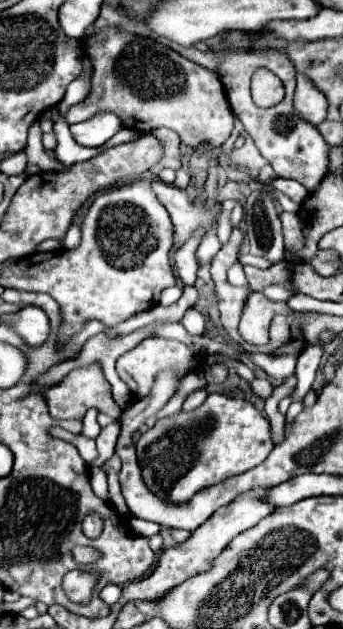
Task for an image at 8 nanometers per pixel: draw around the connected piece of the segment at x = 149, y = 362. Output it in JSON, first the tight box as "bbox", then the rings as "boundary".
{"bbox":[116,338,202,398],"boundary":[[[146,338],[142,340],[136,348],[132,348],[130,352],[122,354],[118,360],[116,360],[116,372],[120,376],[120,380],[130,388],[130,392],[136,396],[136,398],[142,398],[146,396],[146,392],[150,392],[152,384],[154,384],[154,376],[160,372],[160,370],[166,370],[166,368],[182,368],[182,374],[198,368],[202,358],[198,358],[190,348],[186,348],[182,342],[176,342],[176,340],[166,340],[166,338]]]}

